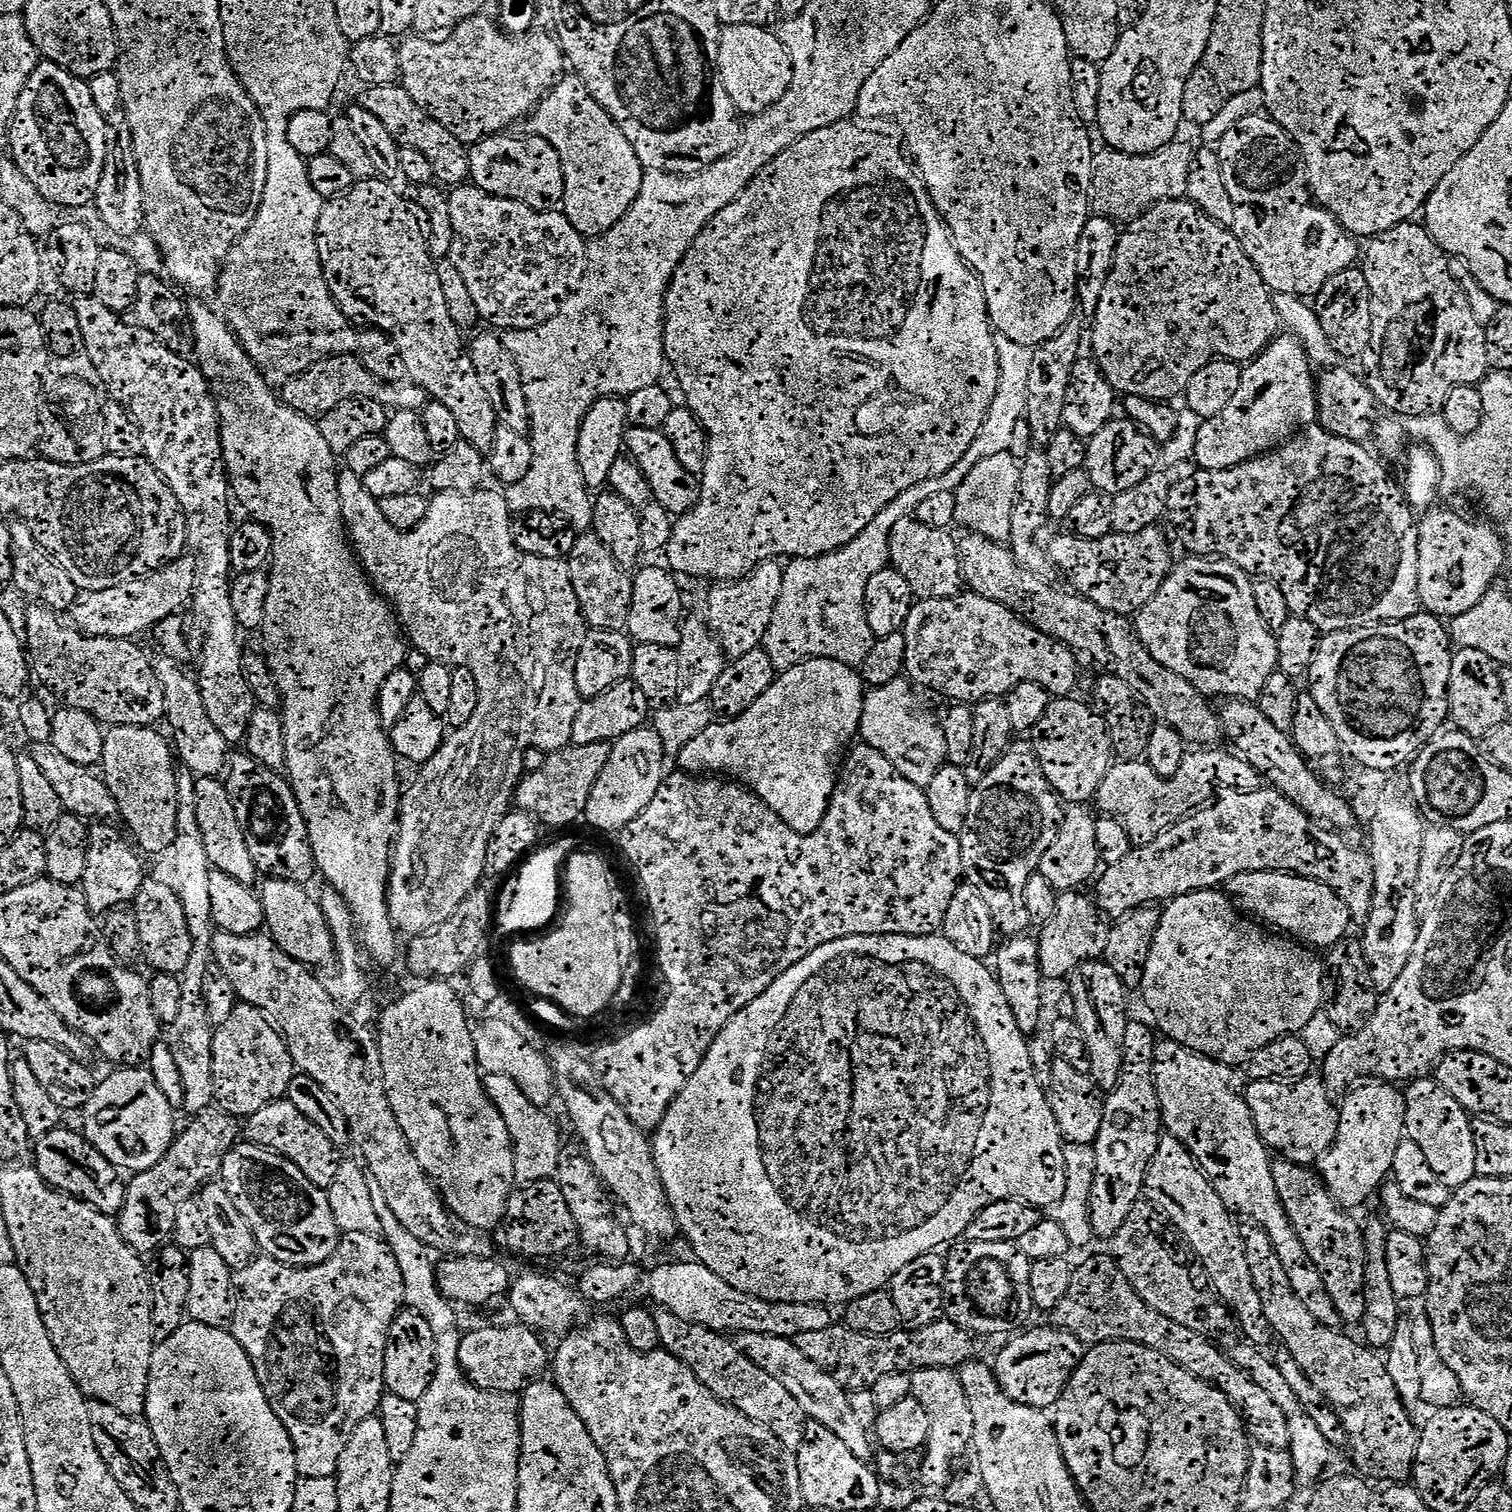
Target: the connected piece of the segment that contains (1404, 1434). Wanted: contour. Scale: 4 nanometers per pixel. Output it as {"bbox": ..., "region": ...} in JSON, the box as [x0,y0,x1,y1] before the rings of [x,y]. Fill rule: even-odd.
{"bbox":[1262,1270,1420,1482],"region":[[[1276,1270],[1273,1276],[1262,1280],[1262,1284],[1266,1292],[1268,1287],[1267,1295],[1270,1298],[1265,1299],[1264,1309],[1273,1333],[1311,1382],[1322,1390],[1322,1394],[1336,1408],[1348,1435],[1352,1460],[1360,1467],[1359,1475],[1373,1481],[1384,1480],[1376,1482],[1411,1481],[1420,1441],[1418,1424],[1408,1417],[1409,1409],[1400,1400],[1394,1381],[1387,1373],[1385,1361],[1359,1339],[1351,1340],[1343,1336],[1340,1330],[1318,1322],[1314,1314],[1310,1314],[1310,1310],[1298,1302],[1288,1275],[1283,1270]]]}

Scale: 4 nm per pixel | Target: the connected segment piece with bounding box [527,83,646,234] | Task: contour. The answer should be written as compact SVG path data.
M559 84L554 88L556 96L543 97L538 111L527 121L527 131L542 137L558 150L564 171L562 211L574 230L581 234L603 234L627 214L638 198L646 169L640 165L638 154L634 154L634 146L630 146L626 134L622 134L620 125L612 121L609 112L593 96L589 96L587 88L567 88Z

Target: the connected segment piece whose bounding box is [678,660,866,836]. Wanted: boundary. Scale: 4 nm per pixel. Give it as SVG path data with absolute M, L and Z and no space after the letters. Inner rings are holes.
M804 660L792 668L783 669L777 675L776 681L770 686L770 690L766 690L766 694L762 694L762 698L758 698L758 702L754 702L754 706L750 706L740 716L714 722L690 742L679 745L679 771L689 774L719 774L721 777L731 778L736 782L746 782L747 787L755 792L758 798L762 798L762 802L766 802L766 806L770 806L770 810L774 810L774 814L778 814L782 818L782 822L786 822L786 826L790 826L798 834L808 836L812 832L817 832L824 820L824 815L828 812L828 803L832 800L832 795L836 789L838 769L841 767L842 757L849 751L850 745L857 739L860 731L865 695L866 685L863 675L853 665L843 664L837 660Z

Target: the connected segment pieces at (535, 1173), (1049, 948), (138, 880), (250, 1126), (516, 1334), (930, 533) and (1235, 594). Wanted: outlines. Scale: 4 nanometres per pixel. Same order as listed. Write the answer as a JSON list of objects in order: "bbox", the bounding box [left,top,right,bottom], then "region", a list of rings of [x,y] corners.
[{"bbox":[484,1070,562,1185],"region":[[[496,1070],[493,1071],[493,1076],[490,1074],[484,1076],[484,1088],[488,1091],[488,1097],[492,1099],[494,1102],[494,1106],[500,1113],[502,1114],[502,1118],[506,1122],[506,1128],[510,1130],[510,1138],[512,1139],[512,1148],[516,1152],[516,1178],[517,1181],[521,1185],[525,1184],[533,1184],[534,1182],[538,1182],[539,1180],[551,1180],[556,1175],[556,1171],[558,1170],[558,1166],[560,1165],[560,1153],[562,1151],[562,1145],[560,1145],[560,1132],[556,1129],[556,1124],[551,1120],[547,1115],[549,1114],[545,1109],[539,1108],[538,1106],[534,1106],[534,1102],[530,1102],[530,1098],[526,1098],[526,1094],[522,1094],[522,1090],[518,1090],[518,1082],[514,1082],[514,1078],[510,1078],[509,1076],[504,1075],[503,1072]]]},{"bbox":[1039,890,1109,981],"region":[[[1080,890],[1059,893],[1054,914],[1039,929],[1040,973],[1049,981],[1063,981],[1076,971],[1079,964],[1099,961],[1106,950],[1109,921],[1097,908],[1095,899],[1091,895],[1083,896],[1082,893]]]},{"bbox":[82,822,146,914],"region":[[[96,822],[88,830],[86,874],[82,887],[93,914],[107,914],[121,906],[131,905],[146,879],[144,864],[140,861],[141,853],[129,843],[123,831],[120,833],[118,829],[111,828],[112,826],[108,822]]]},{"bbox":[242,1098,342,1190],"region":[[[287,1098],[275,1100],[270,1106],[262,1106],[258,1114],[247,1117],[242,1132],[247,1143],[277,1152],[294,1162],[294,1166],[298,1166],[298,1170],[302,1170],[302,1174],[314,1182],[314,1186],[325,1190],[334,1186],[334,1178],[338,1178],[342,1163],[341,1149],[333,1140],[326,1138],[326,1134],[322,1134],[322,1130],[318,1130],[318,1126],[314,1126],[314,1122],[310,1122],[310,1118],[306,1118],[306,1114],[302,1114],[302,1110],[298,1110],[298,1106],[291,1104]]]},{"bbox":[458,1322,550,1394],"region":[[[520,1322],[515,1323],[510,1325],[509,1328],[476,1328],[473,1332],[465,1331],[461,1335],[460,1345],[458,1346],[460,1368],[471,1384],[487,1392],[520,1394],[529,1384],[545,1375],[544,1372],[550,1364],[549,1349],[548,1352],[544,1349],[543,1342],[539,1340],[541,1337],[531,1327]]]},{"bbox":[889,517,962,600],"region":[[[904,517],[896,522],[889,534],[889,558],[891,567],[897,568],[906,578],[913,597],[921,600],[945,600],[951,596],[959,596],[962,591],[962,577],[960,574],[960,549],[957,537],[952,537],[951,531],[934,526],[922,526],[913,517]]]},{"bbox":[1134,554,1278,701],"region":[[[1191,554],[1183,557],[1185,560],[1175,565],[1172,571],[1168,573],[1167,578],[1162,582],[1162,586],[1150,598],[1150,602],[1146,602],[1143,608],[1139,609],[1134,616],[1134,631],[1141,640],[1145,642],[1153,642],[1157,640],[1160,645],[1152,648],[1152,656],[1158,662],[1162,662],[1162,666],[1166,666],[1166,670],[1174,670],[1174,674],[1178,674],[1182,678],[1186,678],[1186,682],[1190,682],[1195,688],[1206,697],[1215,698],[1215,696],[1224,696],[1223,698],[1231,698],[1234,700],[1250,700],[1255,701],[1257,697],[1263,693],[1267,680],[1272,672],[1277,671],[1278,650],[1276,649],[1276,636],[1273,629],[1258,614],[1258,606],[1254,602],[1254,590],[1252,589],[1254,580],[1248,573],[1243,572],[1238,566],[1234,566],[1228,560],[1213,558],[1210,556],[1194,556]]]}]

